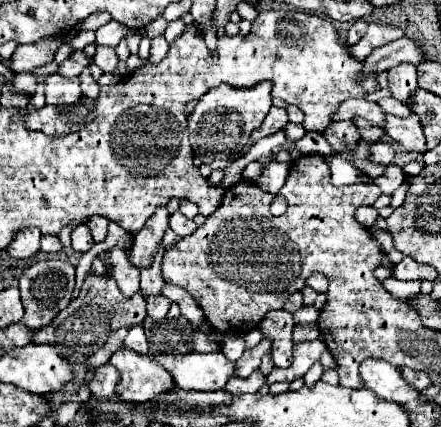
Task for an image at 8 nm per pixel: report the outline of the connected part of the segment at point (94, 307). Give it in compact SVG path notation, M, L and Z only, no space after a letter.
M94 285L92 289L82 287L80 295L70 303L70 307L60 311L60 315L56 315L56 319L48 327L42 327L40 331L34 333L34 343L52 345L56 353L68 357L70 363L86 363L86 359L106 343L112 331L120 327L140 325L144 317L146 317L146 299L142 293L136 293L132 295L132 299L128 299L120 291L116 293L116 297L110 297L106 287L102 289L94 289Z

